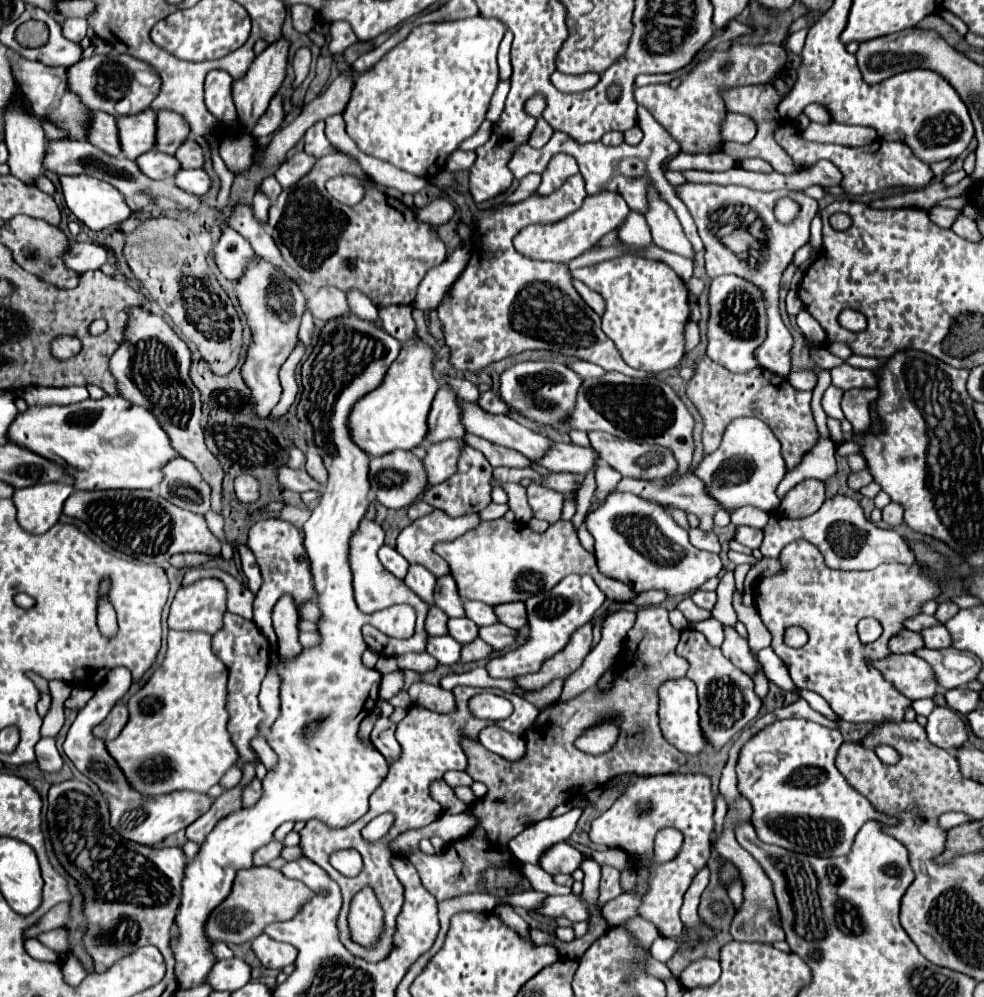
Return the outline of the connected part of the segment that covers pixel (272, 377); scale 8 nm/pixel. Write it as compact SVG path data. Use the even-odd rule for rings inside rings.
M260 257L258 263L252 263L252 267L248 267L244 279L240 279L240 283L236 285L236 293L238 293L240 309L252 331L252 343L248 345L248 355L240 369L240 375L254 399L256 417L266 419L270 411L276 407L276 403L280 401L282 387L280 387L278 371L298 343L296 335L298 335L300 319L306 311L306 297L302 295L300 287L292 283L292 279L284 279L280 271L268 267L268 263L264 263Z

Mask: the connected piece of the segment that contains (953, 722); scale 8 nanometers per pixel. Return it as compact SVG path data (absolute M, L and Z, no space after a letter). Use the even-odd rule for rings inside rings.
M936 707L928 715L926 733L928 733L930 743L934 743L946 751L962 747L968 741L962 717L954 711L950 711L948 707Z

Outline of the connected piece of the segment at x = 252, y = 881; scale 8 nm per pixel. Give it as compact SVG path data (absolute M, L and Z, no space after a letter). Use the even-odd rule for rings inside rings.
M270 867L240 869L236 873L230 895L210 913L204 933L208 935L208 939L212 939L212 943L224 941L224 943L242 945L262 935L270 923L292 919L296 911L300 909L300 905L308 901L310 897L312 897L312 891L308 891L304 883L286 879L276 869L270 869Z

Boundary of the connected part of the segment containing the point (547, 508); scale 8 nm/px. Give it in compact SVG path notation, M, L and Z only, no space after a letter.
M528 485L528 505L534 511L536 519L544 519L550 525L562 519L562 505L564 495L558 491L552 491L542 485Z

